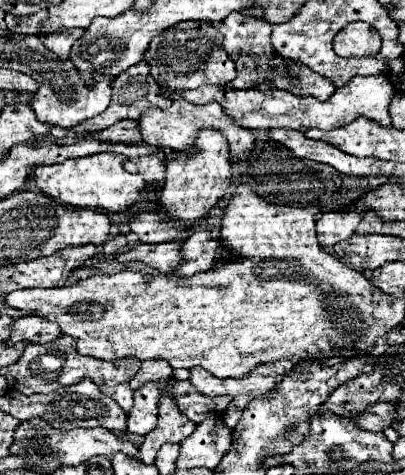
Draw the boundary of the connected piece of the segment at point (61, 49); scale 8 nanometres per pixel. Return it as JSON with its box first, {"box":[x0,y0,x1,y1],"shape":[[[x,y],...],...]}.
{"box":[42,30,84,58],"shape":[[[64,30],[60,34],[46,34],[42,36],[42,42],[48,50],[52,50],[58,58],[68,58],[72,44],[84,34],[84,30]]]}

